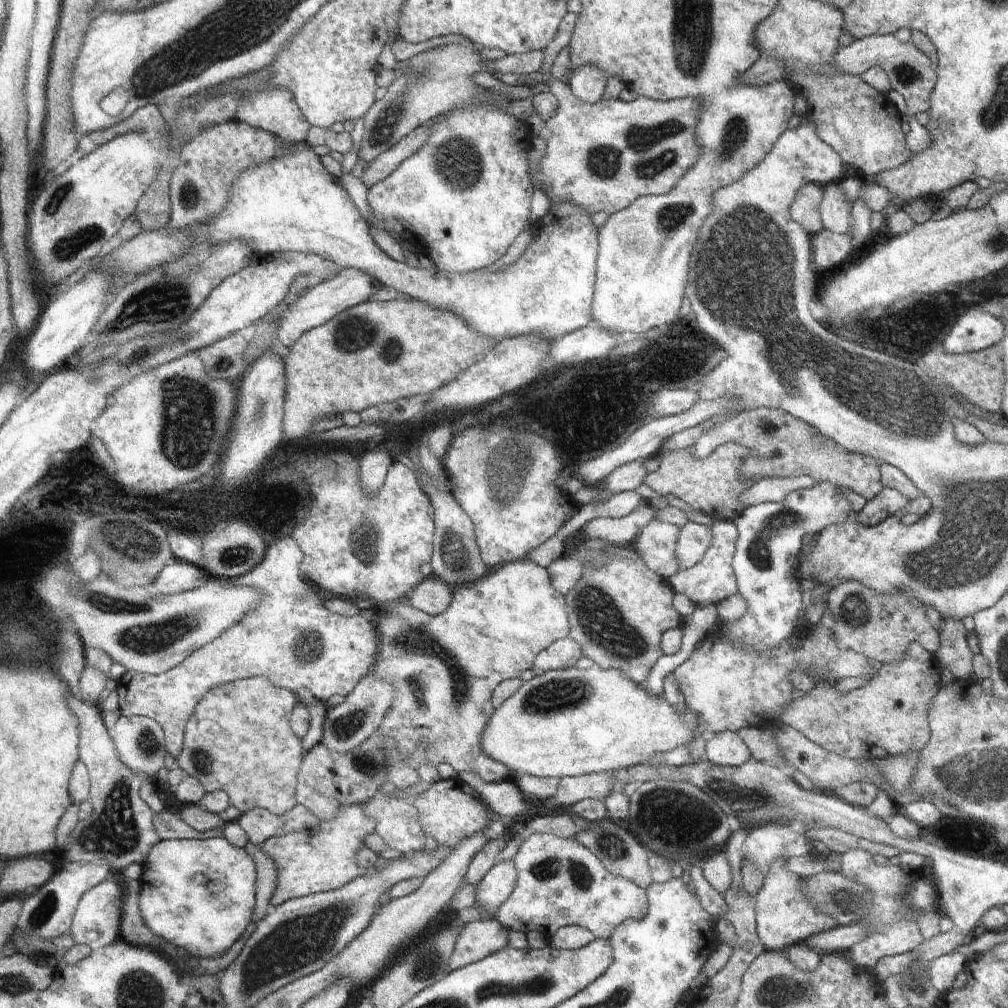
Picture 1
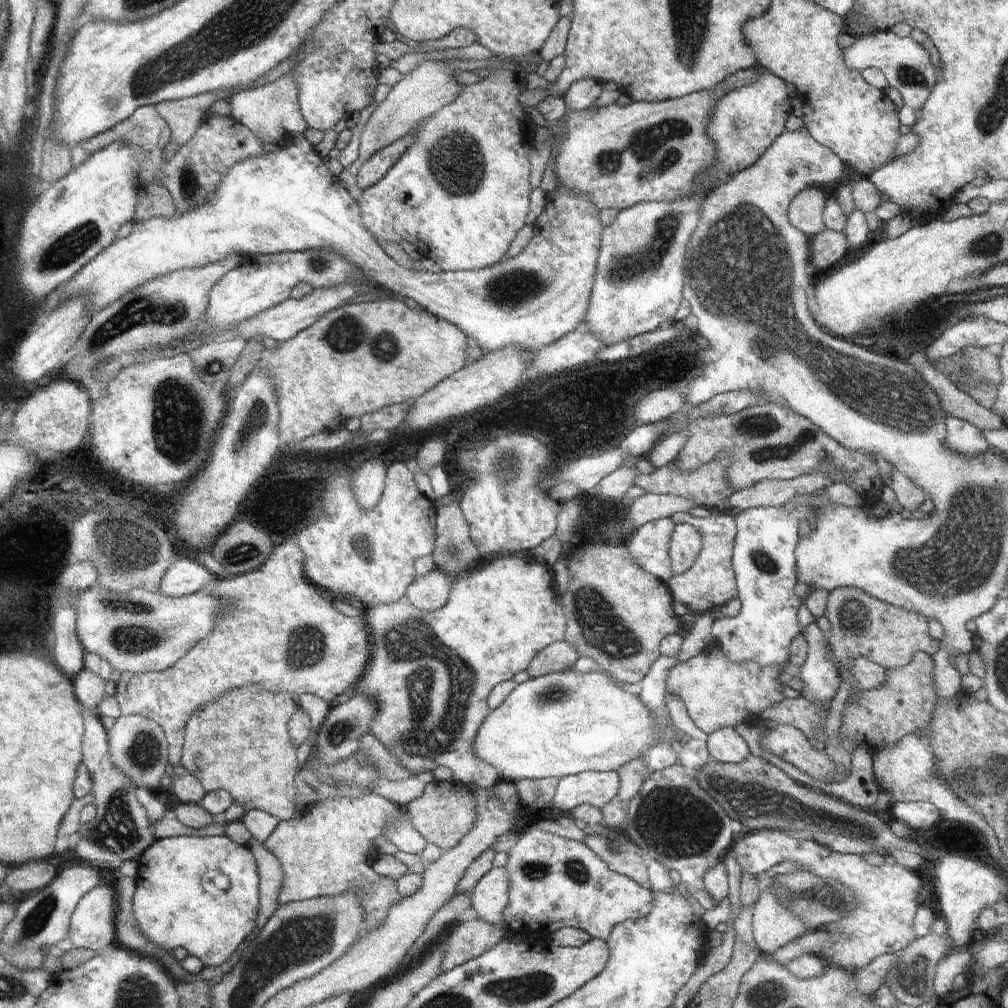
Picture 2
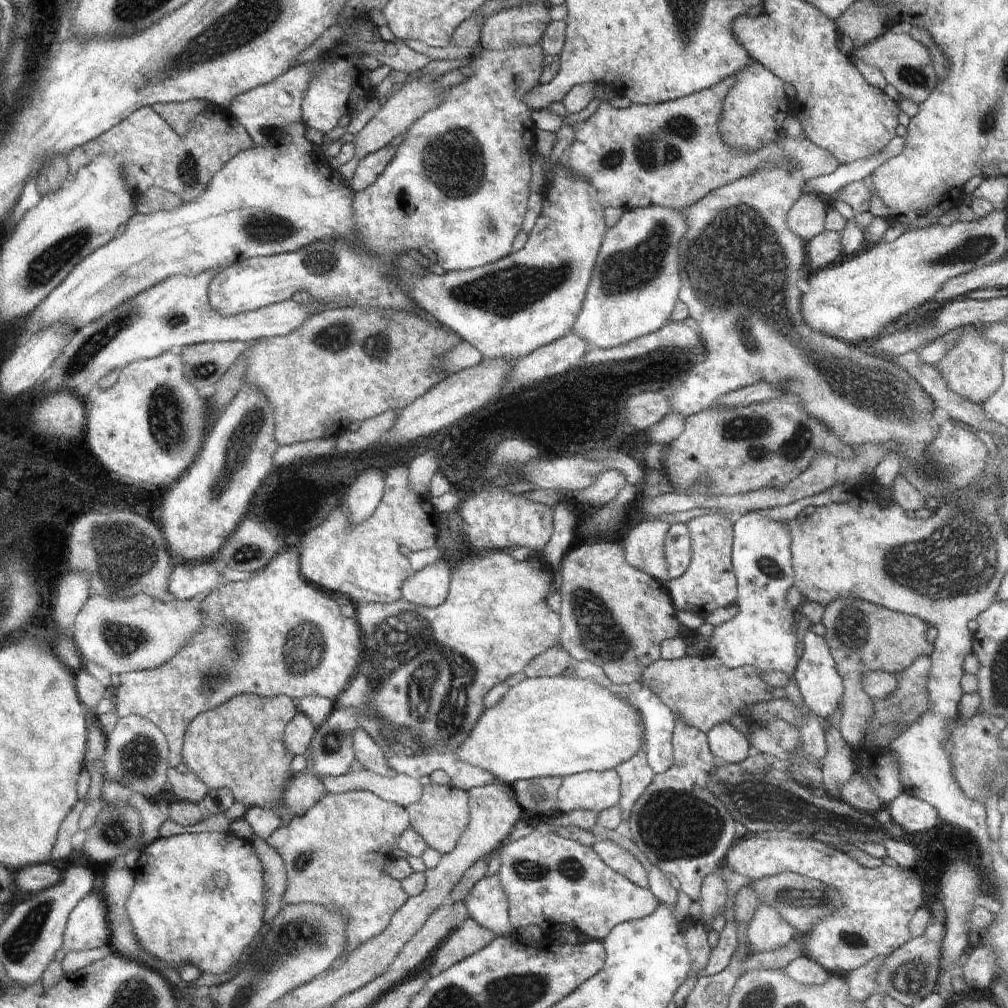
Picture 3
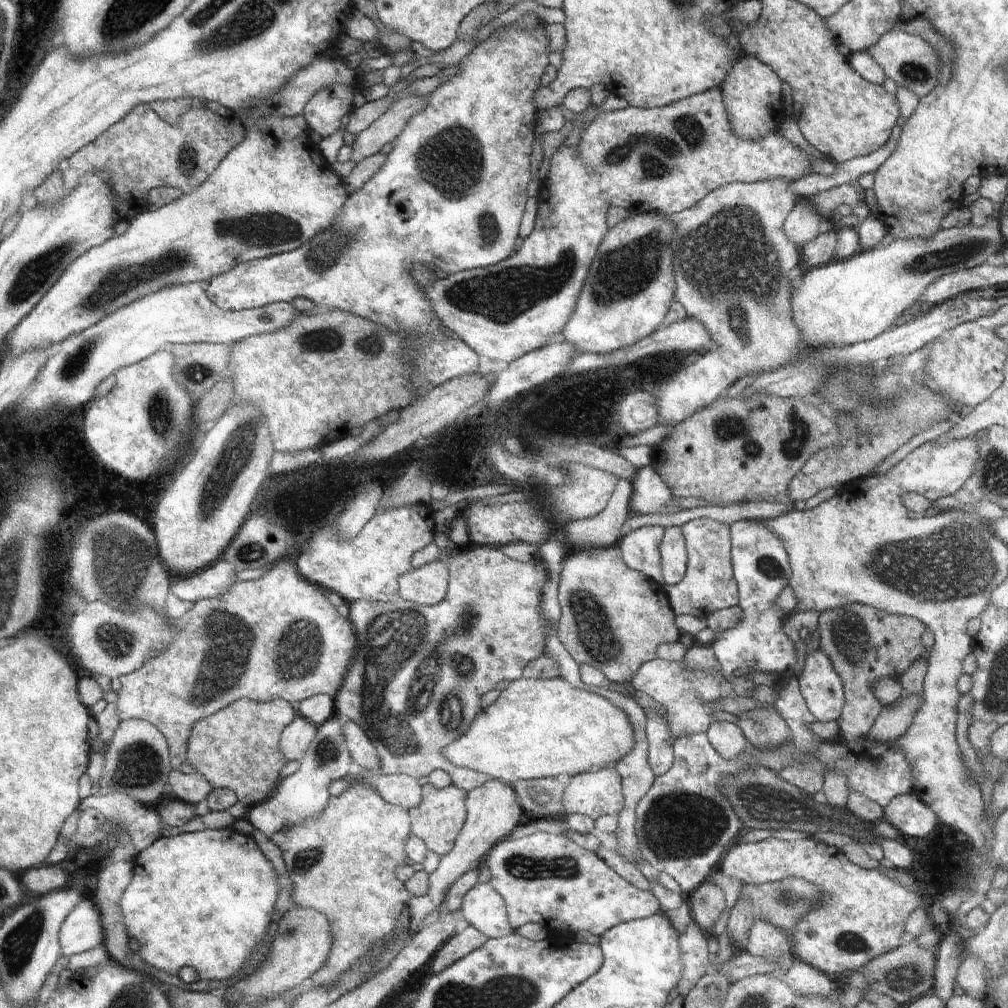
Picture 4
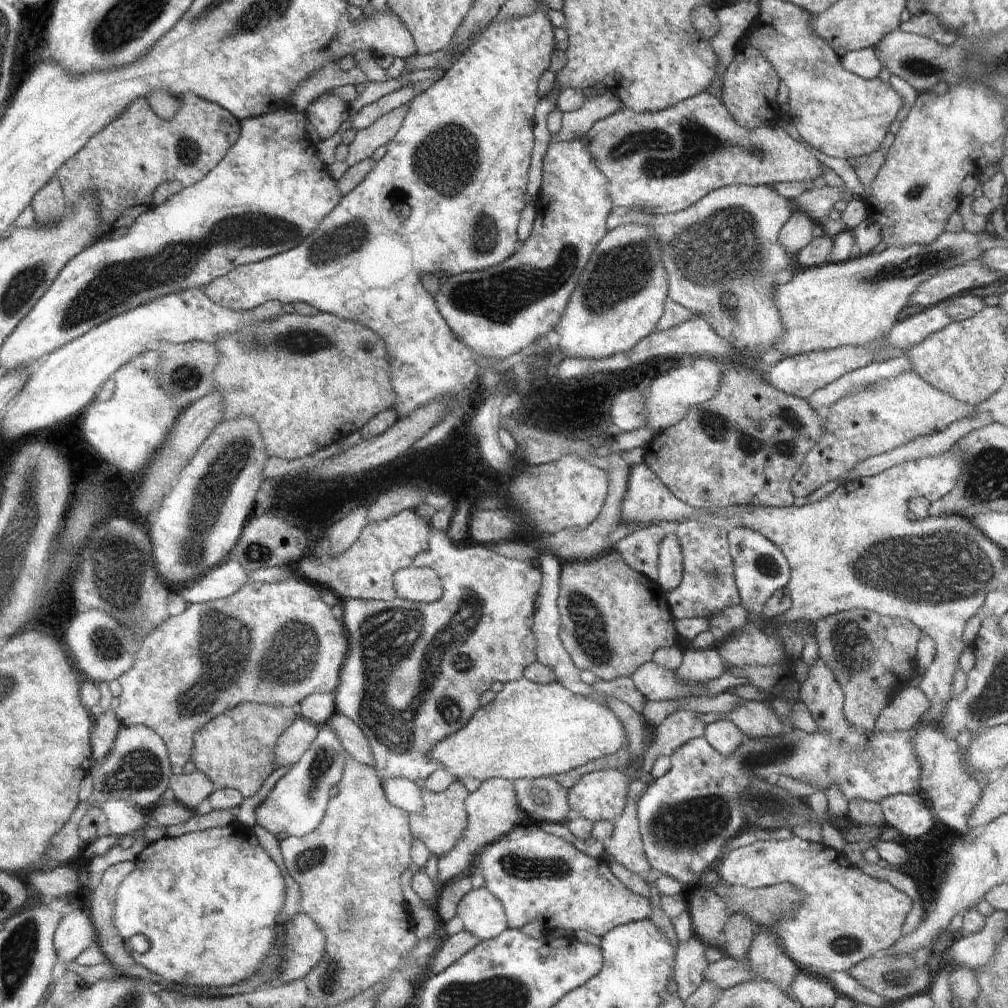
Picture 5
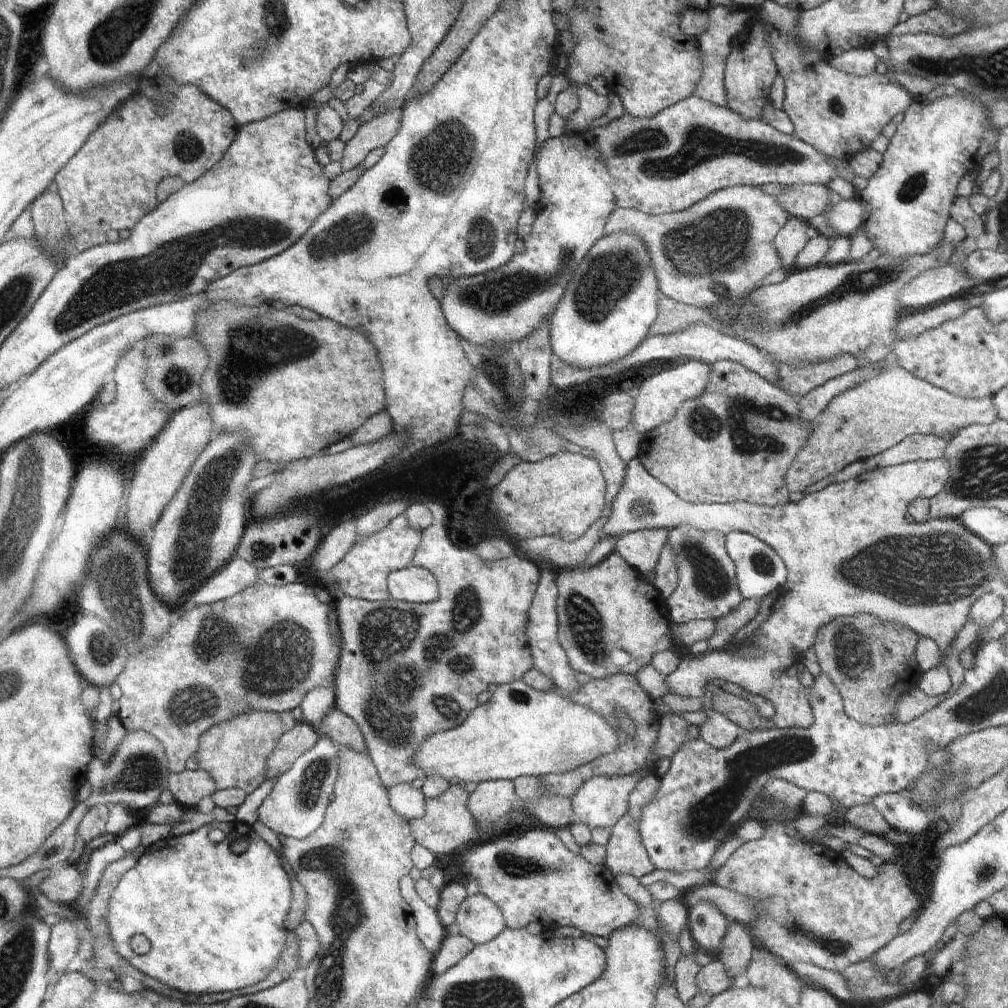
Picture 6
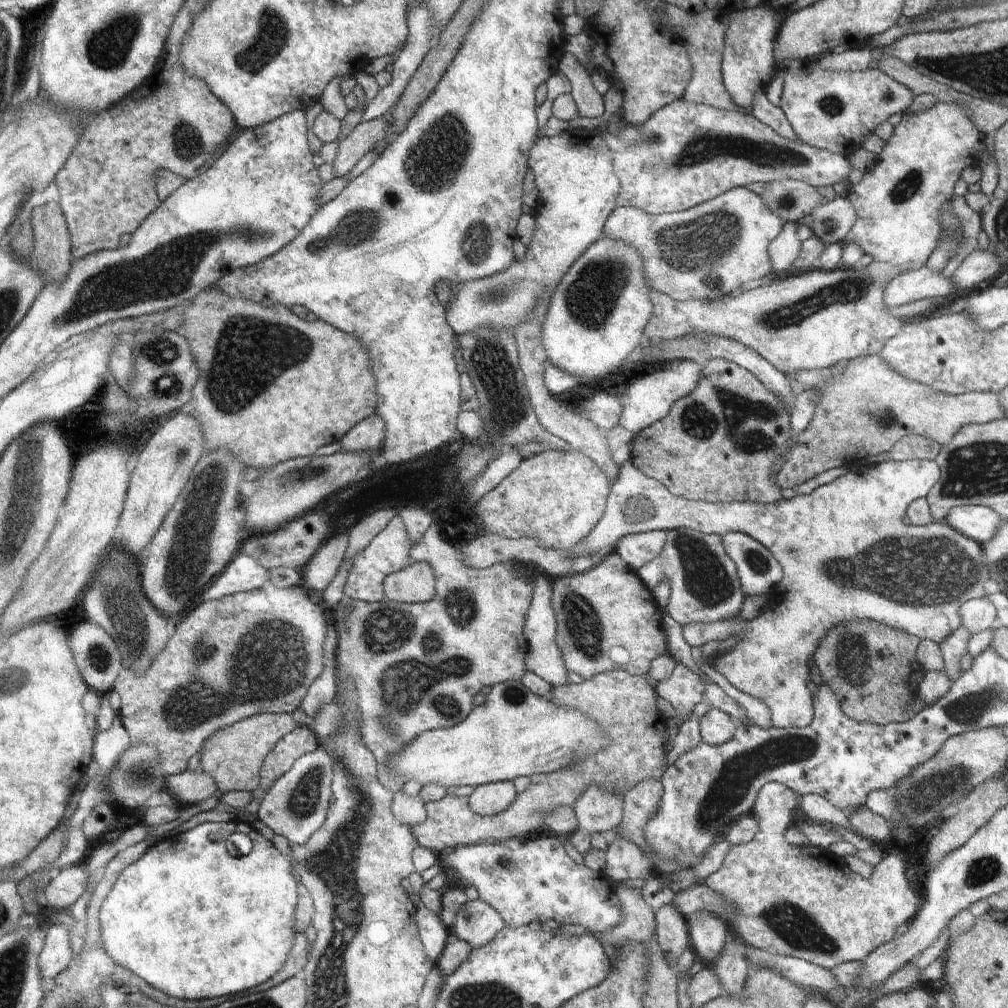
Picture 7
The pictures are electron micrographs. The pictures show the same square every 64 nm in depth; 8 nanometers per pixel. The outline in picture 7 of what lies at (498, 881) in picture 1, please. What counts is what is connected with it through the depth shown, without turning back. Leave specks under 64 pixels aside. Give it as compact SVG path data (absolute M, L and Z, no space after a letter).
M476 898L461 906L451 930L452 934L476 949L490 942L504 927L500 914L482 898Z

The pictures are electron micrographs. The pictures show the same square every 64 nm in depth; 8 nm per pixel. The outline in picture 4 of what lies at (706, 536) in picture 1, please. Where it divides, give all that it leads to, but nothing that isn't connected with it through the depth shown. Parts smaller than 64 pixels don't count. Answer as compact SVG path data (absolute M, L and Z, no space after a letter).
M680 526L665 529L662 544L660 544L662 558L662 576L665 584L678 584L687 569L688 556L684 534Z

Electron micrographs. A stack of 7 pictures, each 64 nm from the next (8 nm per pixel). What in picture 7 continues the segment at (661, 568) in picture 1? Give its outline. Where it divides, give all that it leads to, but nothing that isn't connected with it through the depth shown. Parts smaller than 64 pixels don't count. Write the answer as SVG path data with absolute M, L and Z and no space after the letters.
M650 531L630 534L620 538L614 548L631 569L638 570L640 566L652 562L666 542L666 531Z

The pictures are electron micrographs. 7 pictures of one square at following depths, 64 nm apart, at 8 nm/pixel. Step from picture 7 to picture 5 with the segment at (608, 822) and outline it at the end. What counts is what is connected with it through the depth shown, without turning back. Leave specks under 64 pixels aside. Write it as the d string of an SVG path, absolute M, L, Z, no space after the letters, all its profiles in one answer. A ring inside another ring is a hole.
M683 708L669 714L658 725L658 734L653 738L644 755L640 774L651 774L651 767L656 758L671 757L676 752L676 748L682 746L684 742L703 736L705 728L706 722L694 710ZM614 768L580 776L567 791L570 810L592 823L602 820L614 823L626 806L625 779L626 774Z

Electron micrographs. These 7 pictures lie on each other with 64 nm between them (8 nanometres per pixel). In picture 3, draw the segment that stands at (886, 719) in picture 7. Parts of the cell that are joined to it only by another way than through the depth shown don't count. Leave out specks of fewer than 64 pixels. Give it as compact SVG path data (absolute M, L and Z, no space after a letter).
M840 598L828 602L821 623L826 628L824 640L843 680L840 734L852 748L858 747L864 744L874 708L871 696L862 688L862 676L872 670L894 674L908 668L919 656L934 652L933 644L926 640L929 625L922 618L902 614L860 598Z

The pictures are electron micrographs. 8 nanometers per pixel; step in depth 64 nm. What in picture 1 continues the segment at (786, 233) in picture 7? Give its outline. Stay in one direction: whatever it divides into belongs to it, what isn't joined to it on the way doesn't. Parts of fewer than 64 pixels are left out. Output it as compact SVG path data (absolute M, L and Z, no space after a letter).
M806 183L800 186L796 198L790 206L790 216L794 222L798 222L808 234L817 235L823 225L820 214L820 200L823 196L823 187L817 183Z

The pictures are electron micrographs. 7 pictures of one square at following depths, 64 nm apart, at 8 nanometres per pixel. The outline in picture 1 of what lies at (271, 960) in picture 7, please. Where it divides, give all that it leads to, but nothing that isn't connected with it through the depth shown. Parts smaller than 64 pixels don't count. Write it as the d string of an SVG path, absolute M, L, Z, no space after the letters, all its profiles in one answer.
M222 837L209 839L161 840L141 864L140 914L144 924L158 938L189 953L189 957L214 958L234 945L252 920L256 902L256 867L243 848L232 846Z

